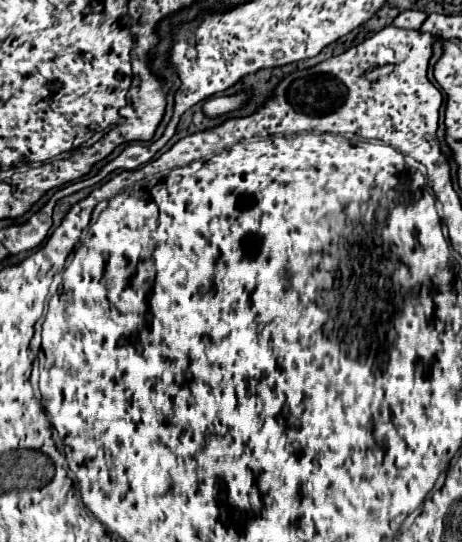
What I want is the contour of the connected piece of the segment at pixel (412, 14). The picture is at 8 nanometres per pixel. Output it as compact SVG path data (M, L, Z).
M405 10L405 12L401 12L401 14L393 20L393 26L417 30L417 28L423 24L425 18L427 18L427 14L421 12L421 10Z

